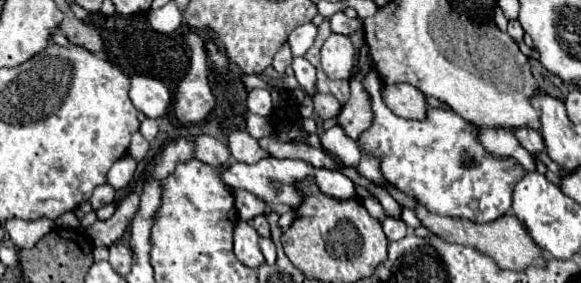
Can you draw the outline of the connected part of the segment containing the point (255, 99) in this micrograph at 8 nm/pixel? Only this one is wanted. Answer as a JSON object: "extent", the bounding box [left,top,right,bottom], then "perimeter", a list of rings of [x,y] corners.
{"extent":[247,89,273,115],"perimeter":[[[251,89],[249,99],[247,99],[247,109],[255,115],[271,115],[273,105],[271,105],[271,95],[267,89]]]}

